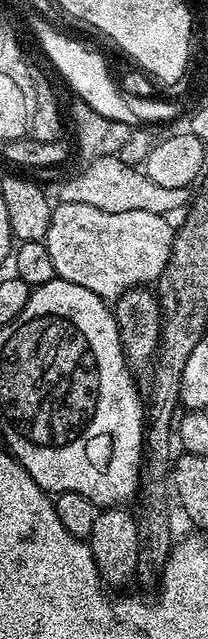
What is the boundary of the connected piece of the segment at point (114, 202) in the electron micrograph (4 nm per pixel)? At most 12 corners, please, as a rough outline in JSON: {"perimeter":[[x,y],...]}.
{"perimeter":[[119,156],[87,162],[60,201],[172,215],[188,189],[162,187]]}

